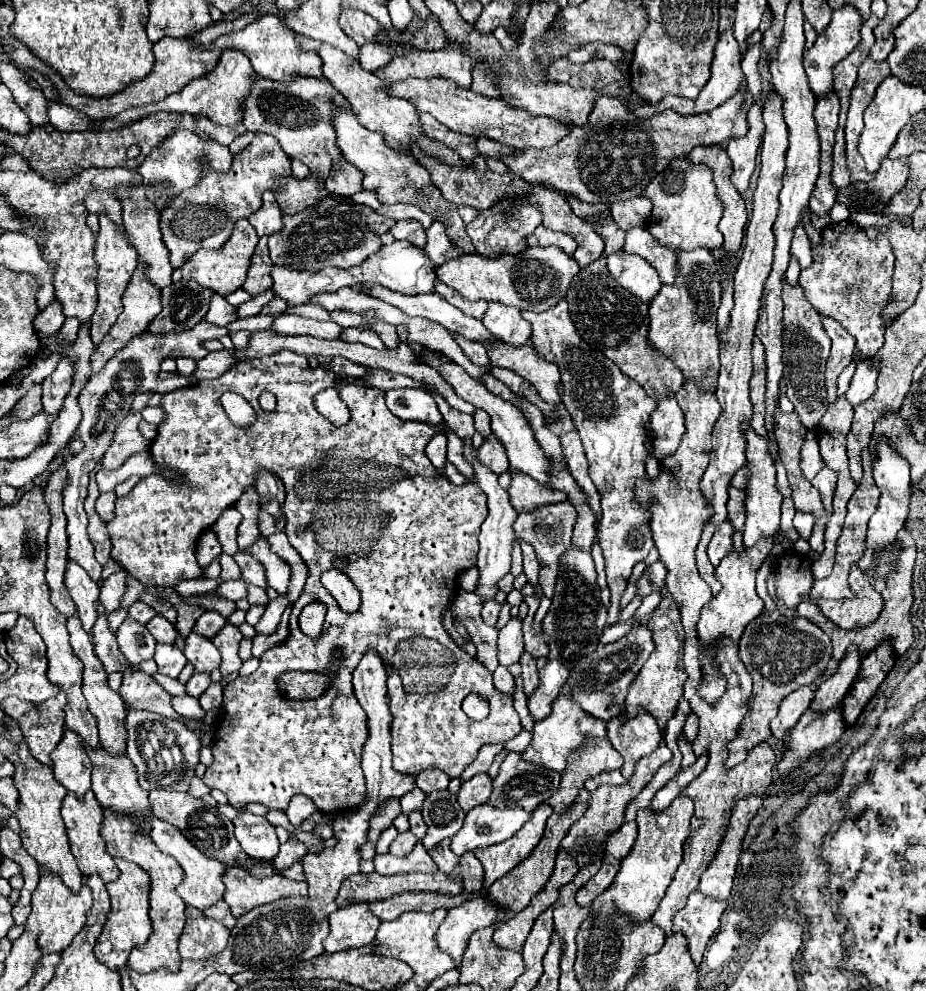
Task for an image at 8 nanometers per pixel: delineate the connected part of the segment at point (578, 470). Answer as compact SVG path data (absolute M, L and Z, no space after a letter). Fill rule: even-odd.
M577 430L561 434L561 444L563 444L563 454L567 458L567 466L569 466L571 476L581 486L581 490L589 496L591 508L595 510L595 514L599 518L599 492L597 492L595 484L591 482L591 478L587 474L587 458L585 458L585 452L583 452Z

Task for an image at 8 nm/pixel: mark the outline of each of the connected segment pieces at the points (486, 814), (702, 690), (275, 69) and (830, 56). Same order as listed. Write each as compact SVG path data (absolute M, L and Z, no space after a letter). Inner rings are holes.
M491 804L475 806L467 812L463 828L453 836L451 850L461 856L479 848L489 848L509 840L531 818L531 812L521 806L495 808Z
M767 540L767 542L759 542L759 546L753 546L751 550L745 548L743 554L735 554L731 550L731 554L727 554L727 558L723 558L723 562L715 570L715 576L723 584L723 588L717 596L713 596L711 604L707 604L701 610L701 618L697 622L697 634L701 646L701 670L703 670L703 678L699 682L697 692L709 704L715 704L725 694L725 686L727 686L727 678L721 674L719 664L715 662L715 650L719 642L723 638L739 642L745 626L763 612L763 600L755 592L755 574L769 555L771 546L773 540Z
M271 14L259 16L259 18L251 20L243 30L235 30L231 34L219 36L215 42L211 42L207 46L199 46L199 48L205 48L205 50L213 50L213 48L241 50L251 60L255 74L263 76L263 78L271 78L271 80L291 80L291 76L295 76L295 74L323 78L319 56L299 50L299 44L295 42L295 32L285 28L281 24L279 16L271 16Z
M845 6L837 12L833 12L829 26L817 34L815 44L811 46L811 50L803 52L803 66L805 66L805 74L809 80L809 88L813 90L813 94L819 96L827 96L829 92L833 92L833 68L851 54L851 50L859 44L859 26L861 26L861 16L853 6Z

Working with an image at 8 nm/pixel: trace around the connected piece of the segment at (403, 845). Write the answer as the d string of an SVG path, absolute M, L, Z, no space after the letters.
M411 832L399 834L397 840L391 844L389 854L393 854L393 856L407 856L407 854L413 852L415 844L417 844L417 836L415 834L411 834Z

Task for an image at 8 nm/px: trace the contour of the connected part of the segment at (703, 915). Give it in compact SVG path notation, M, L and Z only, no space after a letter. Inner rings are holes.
M695 890L689 896L687 906L681 908L673 918L673 932L681 932L687 938L687 950L697 968L709 938L719 930L719 918L725 912L725 906L725 902L703 898L703 894Z

